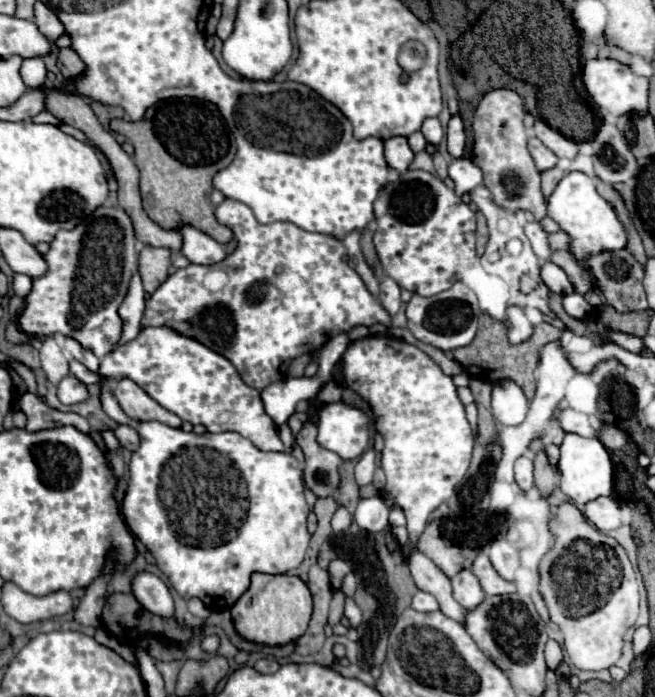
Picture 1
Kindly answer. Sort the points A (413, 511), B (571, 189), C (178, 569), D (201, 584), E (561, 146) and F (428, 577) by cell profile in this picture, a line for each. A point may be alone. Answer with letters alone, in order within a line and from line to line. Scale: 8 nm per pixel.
A
B
C D
E
F

